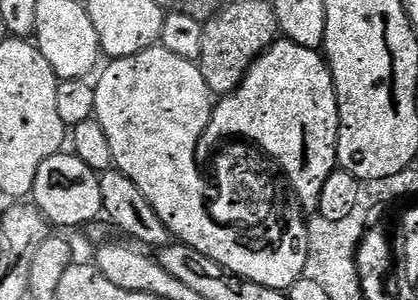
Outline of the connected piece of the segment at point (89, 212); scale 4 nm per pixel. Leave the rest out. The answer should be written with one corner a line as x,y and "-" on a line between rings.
72,151
56,153
43,167
39,167
39,175
35,175
35,187
31,194
31,201
40,209
46,221
54,226
66,225
73,229
76,225
88,226
102,216
99,183
101,178
83,159
76,157

